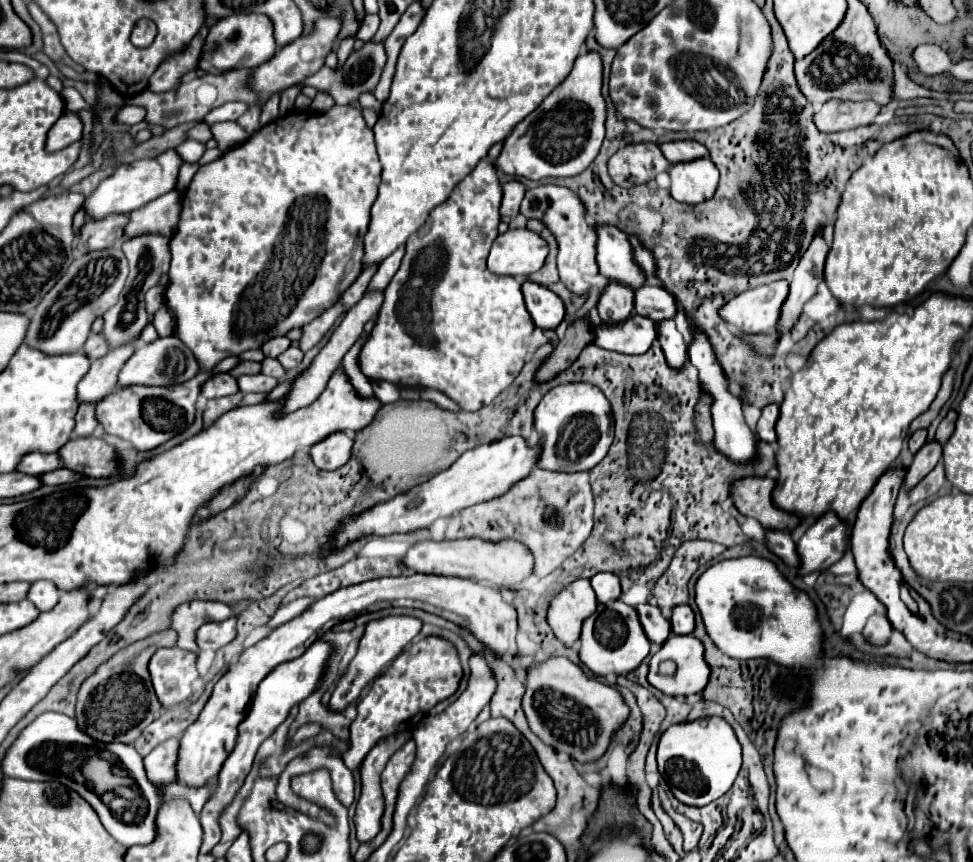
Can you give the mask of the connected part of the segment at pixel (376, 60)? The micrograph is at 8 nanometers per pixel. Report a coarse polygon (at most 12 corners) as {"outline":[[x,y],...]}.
{"outline":[[364,42],[342,68],[320,68],[304,84],[338,106],[374,92],[386,66],[384,42]]}

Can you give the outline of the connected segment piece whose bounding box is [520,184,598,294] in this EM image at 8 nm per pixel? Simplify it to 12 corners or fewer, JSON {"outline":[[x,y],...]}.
{"outline":[[558,184],[526,190],[520,212],[558,242],[560,282],[586,294],[598,232],[584,202]]}

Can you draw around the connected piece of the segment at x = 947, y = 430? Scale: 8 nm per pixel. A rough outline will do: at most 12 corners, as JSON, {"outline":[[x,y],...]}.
{"outline":[[950,410],[938,426],[936,438],[944,444],[956,422],[956,410]]}

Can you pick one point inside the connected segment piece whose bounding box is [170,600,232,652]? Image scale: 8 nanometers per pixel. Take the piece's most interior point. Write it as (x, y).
(188, 617)

